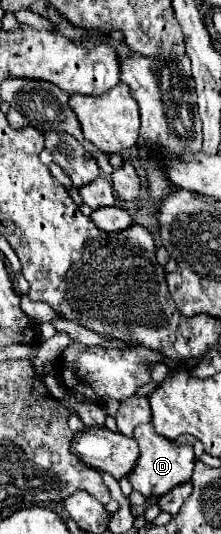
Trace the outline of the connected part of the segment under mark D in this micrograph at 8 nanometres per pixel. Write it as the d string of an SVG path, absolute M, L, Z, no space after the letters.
M151 424L137 426L135 432L133 432L133 438L137 440L139 450L141 450L137 466L133 468L133 472L129 476L129 482L133 484L133 490L141 492L145 498L147 496L163 496L171 488L189 482L193 466L195 466L195 456L193 456L191 446L175 446L165 436L159 436Z

